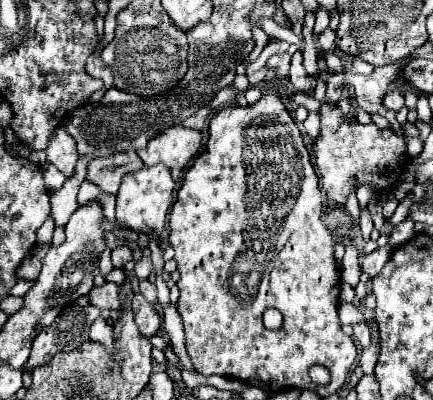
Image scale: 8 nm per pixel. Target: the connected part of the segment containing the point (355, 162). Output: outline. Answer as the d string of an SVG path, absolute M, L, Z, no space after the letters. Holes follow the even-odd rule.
M329 101L321 103L321 131L315 139L313 151L317 155L315 163L319 169L319 183L329 199L339 205L347 203L351 191L359 185L371 185L377 193L391 189L399 181L399 171L407 163L407 145L401 135L397 135L391 127L377 127L375 123L361 125L355 119L349 119L337 105ZM391 167L399 167L397 171L389 171Z

